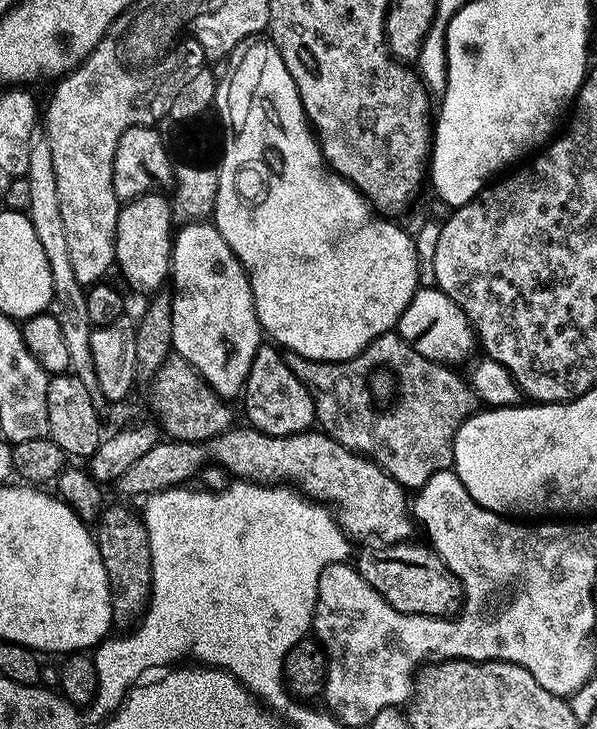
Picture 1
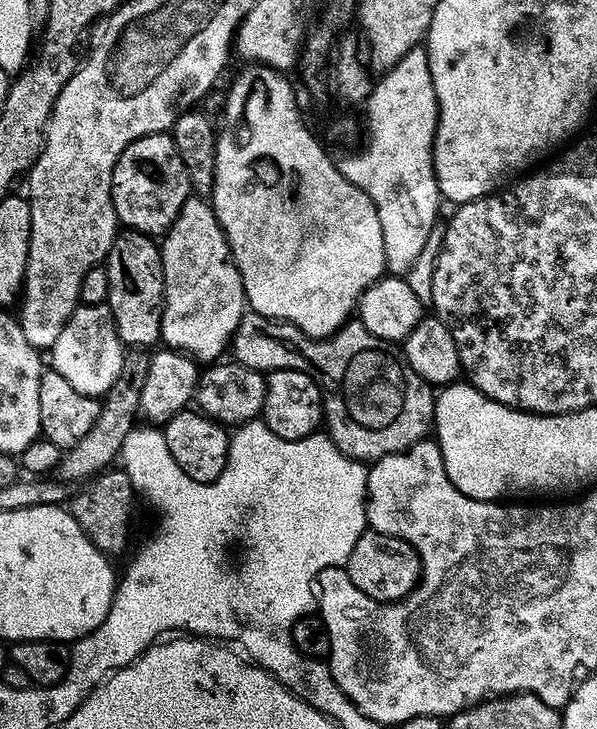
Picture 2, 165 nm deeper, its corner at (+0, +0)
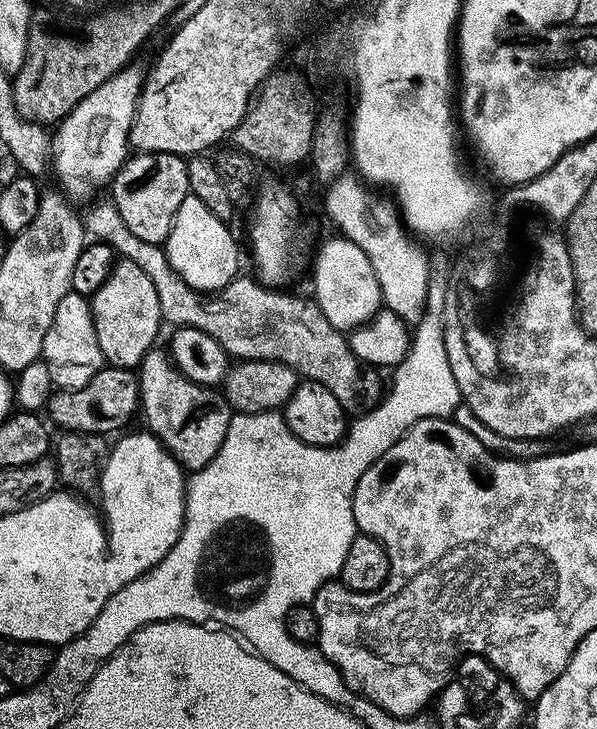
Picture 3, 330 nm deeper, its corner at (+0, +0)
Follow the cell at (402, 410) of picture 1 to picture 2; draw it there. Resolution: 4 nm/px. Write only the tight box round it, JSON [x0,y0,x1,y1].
[230,310,436,462]

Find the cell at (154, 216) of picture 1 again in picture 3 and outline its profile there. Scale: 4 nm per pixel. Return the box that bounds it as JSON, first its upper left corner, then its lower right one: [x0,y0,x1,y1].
[90,259,162,369]

